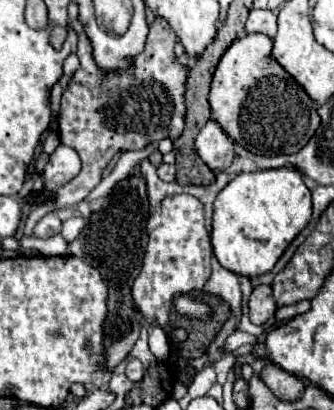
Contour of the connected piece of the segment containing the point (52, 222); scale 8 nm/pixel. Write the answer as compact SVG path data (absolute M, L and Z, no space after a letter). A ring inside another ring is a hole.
M49 212L39 220L39 224L33 230L33 236L35 238L51 238L51 236L55 236L59 232L61 232L61 220L59 220L59 216L55 212Z

